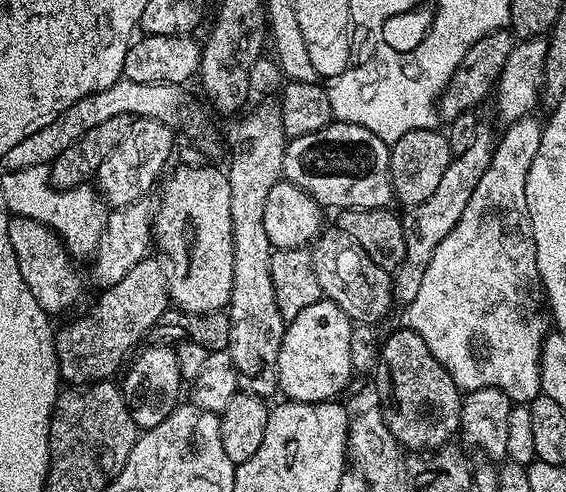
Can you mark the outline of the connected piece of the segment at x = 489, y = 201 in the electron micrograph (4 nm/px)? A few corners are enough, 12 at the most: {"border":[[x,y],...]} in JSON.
{"border":[[541,121],[495,141],[407,327],[457,388],[541,395],[526,206]]}

